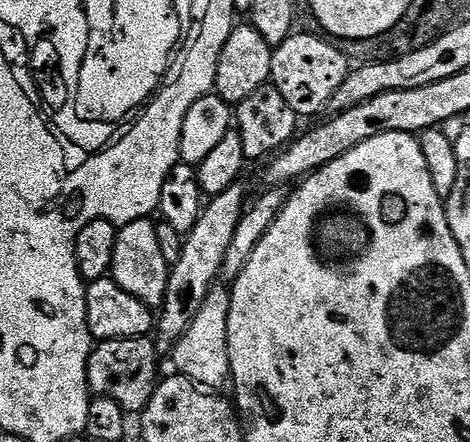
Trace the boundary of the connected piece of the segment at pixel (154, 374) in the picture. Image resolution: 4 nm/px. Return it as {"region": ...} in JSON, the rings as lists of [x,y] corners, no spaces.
{"region":[[[138,336],[128,340],[104,340],[96,343],[87,363],[87,387],[95,396],[104,396],[117,402],[128,414],[142,413],[151,401],[155,385],[160,379],[159,360],[151,336]]]}

